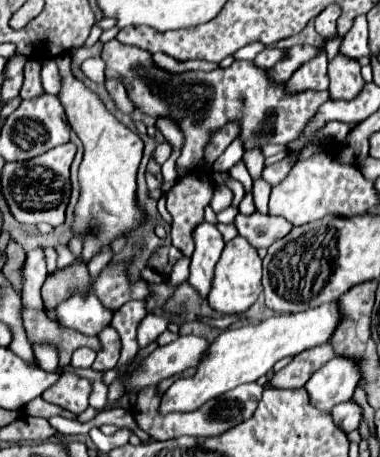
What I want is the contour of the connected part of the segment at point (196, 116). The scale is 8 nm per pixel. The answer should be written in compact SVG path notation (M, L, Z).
M117 39L109 41L103 45L101 53L103 61L107 63L107 75L119 75L121 83L125 85L131 101L141 109L141 113L155 117L155 119L171 119L177 123L181 129L185 141L183 141L183 151L181 157L177 159L179 167L195 167L203 159L203 151L207 143L213 139L217 131L221 131L227 123L235 121L241 125L241 141L245 149L255 149L263 147L267 143L283 145L295 139L299 131L303 131L303 123L311 119L311 115L317 111L319 105L323 105L329 99L329 91L299 91L299 93L287 93L285 83L275 83L269 75L267 69L257 67L253 61L235 61L227 69L217 67L215 71L183 71L183 73L171 73L155 65L153 55L139 49L139 47L129 47L119 43Z

